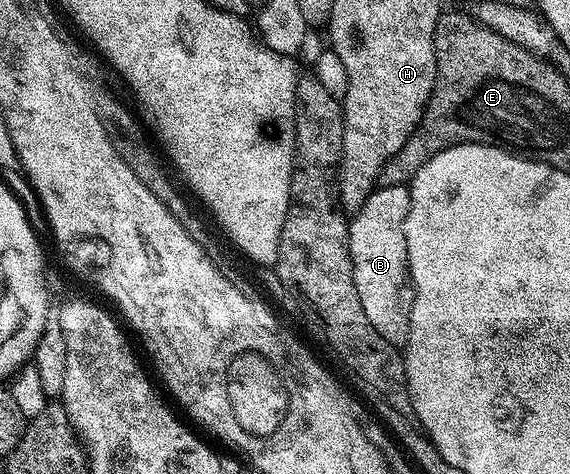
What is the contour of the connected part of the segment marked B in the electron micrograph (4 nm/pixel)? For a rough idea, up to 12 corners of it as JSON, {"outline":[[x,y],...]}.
{"outline":[[406,185],[349,220],[355,290],[387,342],[409,338]]}

